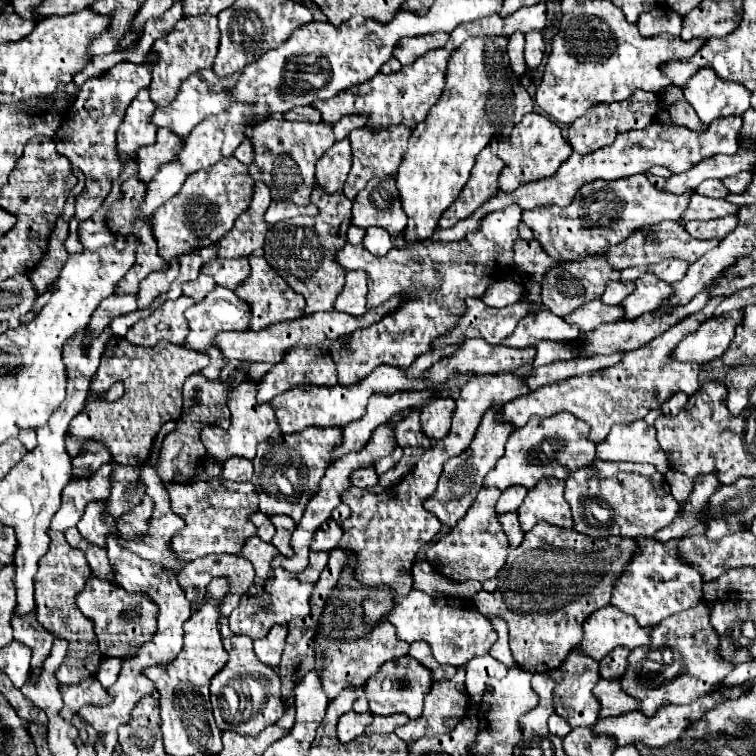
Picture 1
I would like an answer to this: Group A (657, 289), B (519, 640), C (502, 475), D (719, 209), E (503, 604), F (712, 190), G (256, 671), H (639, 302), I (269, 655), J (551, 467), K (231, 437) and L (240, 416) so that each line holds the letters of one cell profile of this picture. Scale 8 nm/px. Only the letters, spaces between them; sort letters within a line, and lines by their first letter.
A H
B E
C J
D
F
G
I
K L

